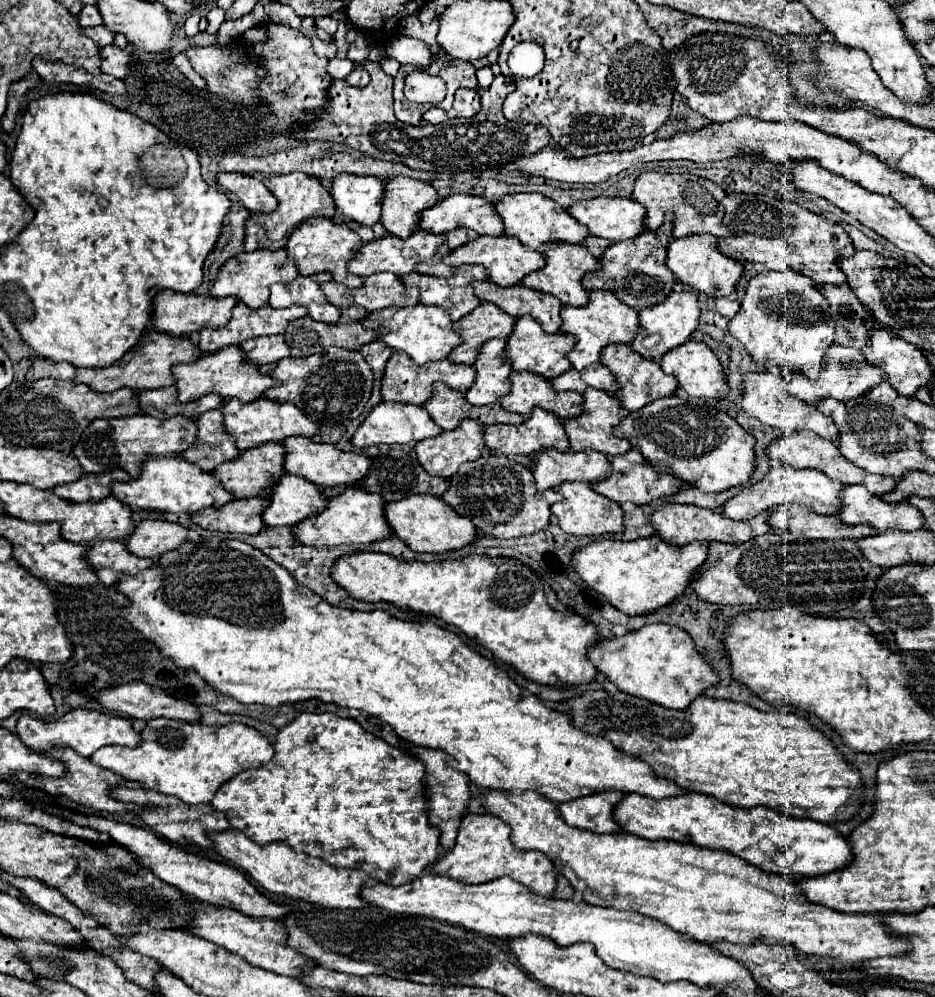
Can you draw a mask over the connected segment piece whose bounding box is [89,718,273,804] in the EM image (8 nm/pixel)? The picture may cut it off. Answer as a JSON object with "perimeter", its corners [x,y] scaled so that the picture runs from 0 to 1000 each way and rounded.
{"perimeter":[[[159,722],[149,734],[151,746],[144,750],[110,748],[95,762],[114,770],[134,782],[147,782],[157,792],[168,792],[179,798],[189,798],[200,806],[224,806],[230,792],[251,776],[279,768],[292,758],[290,744],[262,726],[217,728],[196,722]]]}

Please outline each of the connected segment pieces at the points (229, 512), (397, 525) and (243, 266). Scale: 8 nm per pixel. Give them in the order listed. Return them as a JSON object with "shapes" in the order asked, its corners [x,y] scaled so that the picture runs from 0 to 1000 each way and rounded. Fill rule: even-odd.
{"shapes":[[[[258,499],[230,512],[215,512],[213,516],[204,516],[204,524],[221,532],[275,536],[281,530],[279,514],[286,510],[286,506],[286,499]]],[[[437,495],[429,499],[427,504],[412,506],[412,520],[420,536],[427,542],[435,544],[435,548],[444,554],[465,554],[467,556],[467,554],[493,550],[508,542],[508,526],[504,524],[504,520],[487,516],[487,512],[482,512],[482,508],[472,504],[472,499],[457,497],[457,495],[455,497]]],[[[273,251],[273,253],[256,253],[253,257],[245,259],[234,271],[230,283],[224,287],[224,297],[236,299],[236,297],[251,297],[266,309],[279,309],[288,301],[288,287],[294,283],[311,283],[318,279],[316,265],[307,259],[305,251]]]]}

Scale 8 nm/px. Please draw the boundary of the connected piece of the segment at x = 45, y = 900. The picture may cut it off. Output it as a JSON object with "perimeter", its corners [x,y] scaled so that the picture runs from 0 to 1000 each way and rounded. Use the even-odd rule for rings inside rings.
{"perimeter":[[[18,881],[18,893],[33,903],[35,907],[40,907],[42,911],[46,911],[52,917],[72,919],[72,911],[78,911],[76,905],[72,905],[72,901],[67,901],[67,897],[63,897],[63,893],[48,889],[46,885],[40,885],[37,881]]]}

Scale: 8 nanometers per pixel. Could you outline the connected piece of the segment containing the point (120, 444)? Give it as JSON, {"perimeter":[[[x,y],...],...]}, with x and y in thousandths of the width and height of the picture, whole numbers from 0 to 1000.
{"perimeter":[[[144,415],[121,421],[99,421],[89,431],[87,441],[80,445],[78,457],[84,461],[91,473],[114,473],[121,469],[132,469],[140,479],[144,479],[149,475],[149,463],[155,459],[155,455],[189,457],[209,443],[209,435],[211,429],[206,419],[198,417],[179,419],[179,437],[176,437],[176,421],[170,421],[159,415]]]}

